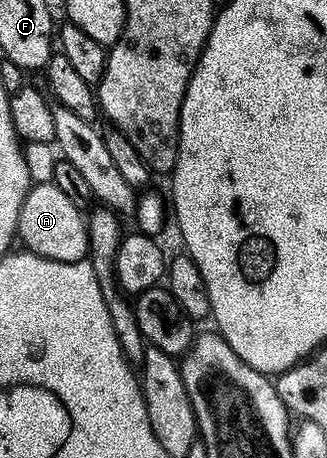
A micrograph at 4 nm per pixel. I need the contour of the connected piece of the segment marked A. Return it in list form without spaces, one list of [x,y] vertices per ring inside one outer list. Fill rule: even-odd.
[[[54,182],[36,183],[27,193],[19,211],[18,239],[23,239],[22,247],[45,259],[61,263],[73,263],[88,259],[87,230],[85,216],[79,213],[76,197],[65,194]]]

